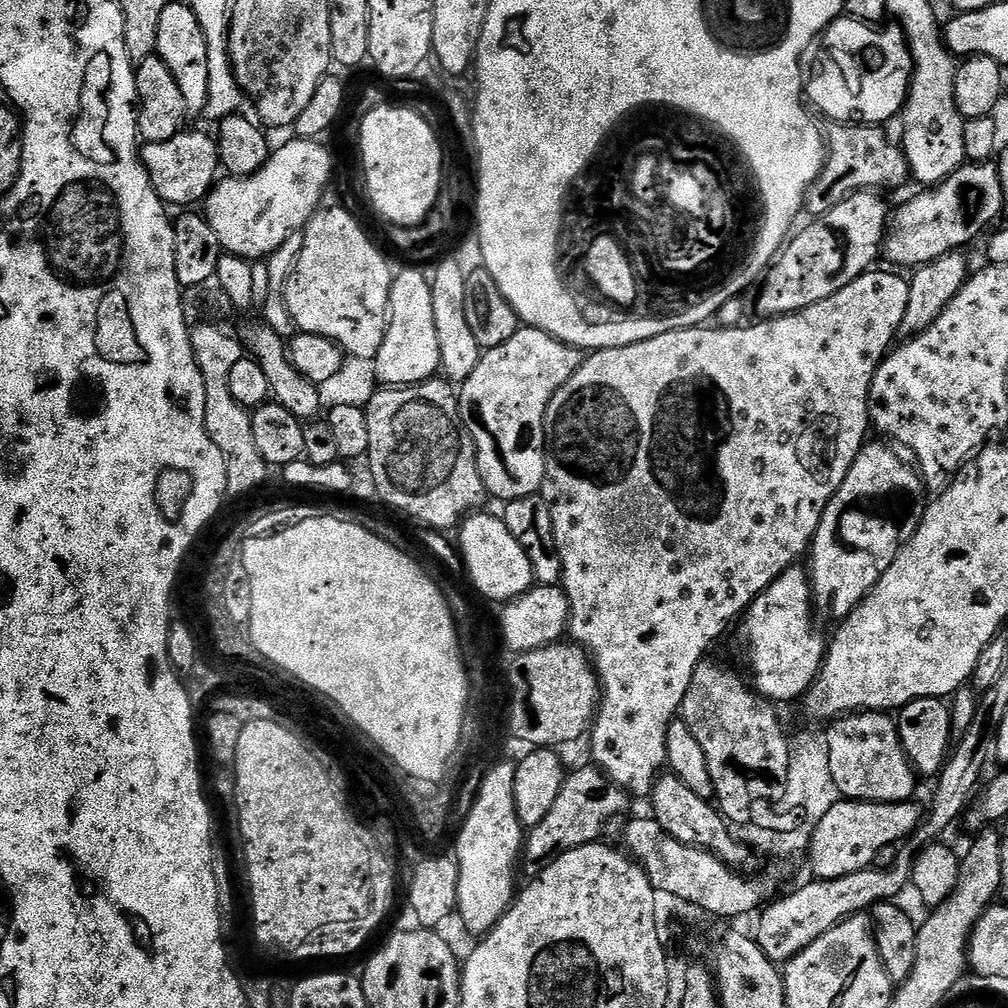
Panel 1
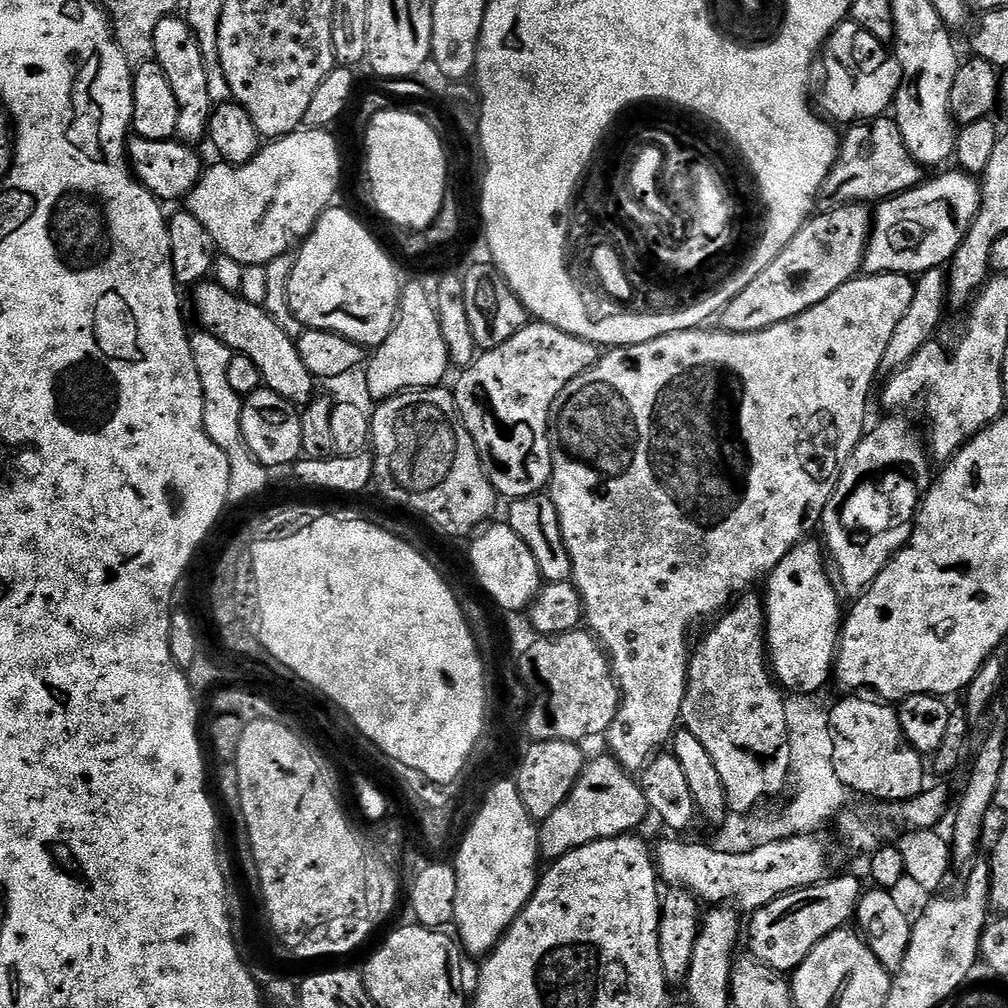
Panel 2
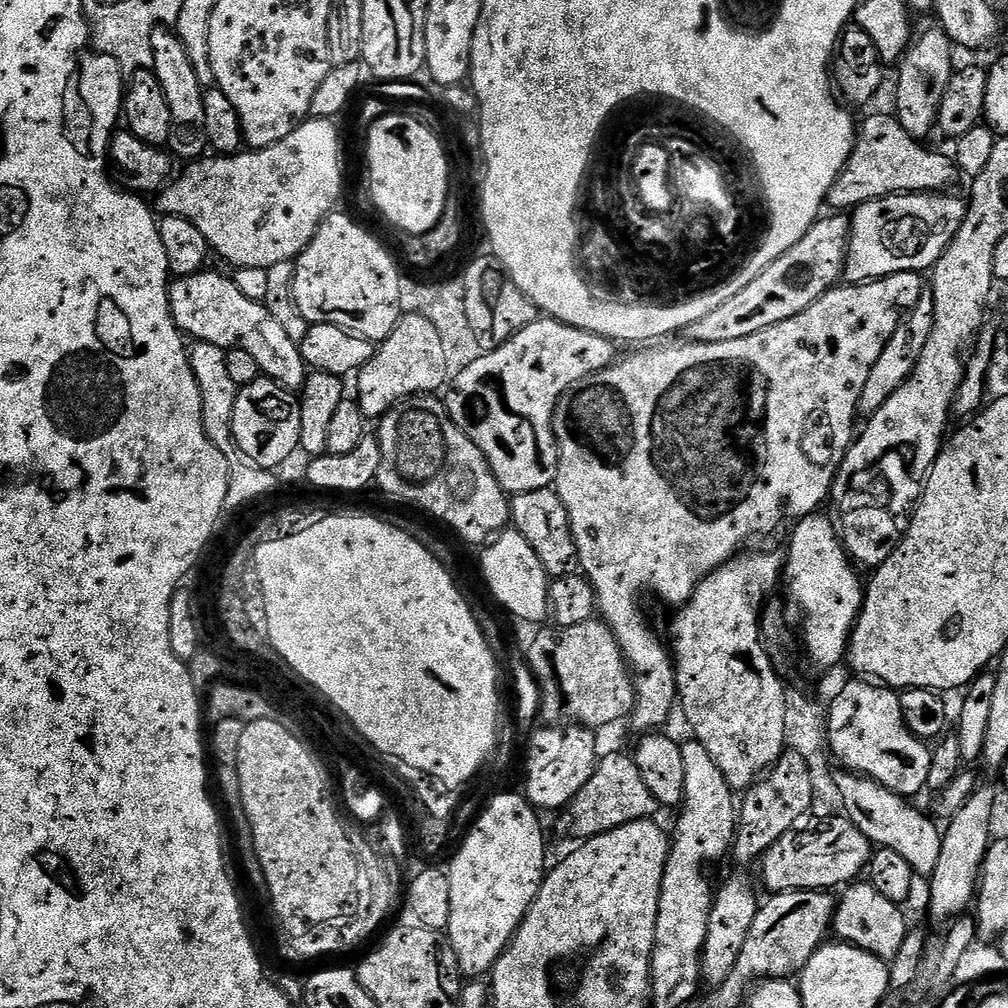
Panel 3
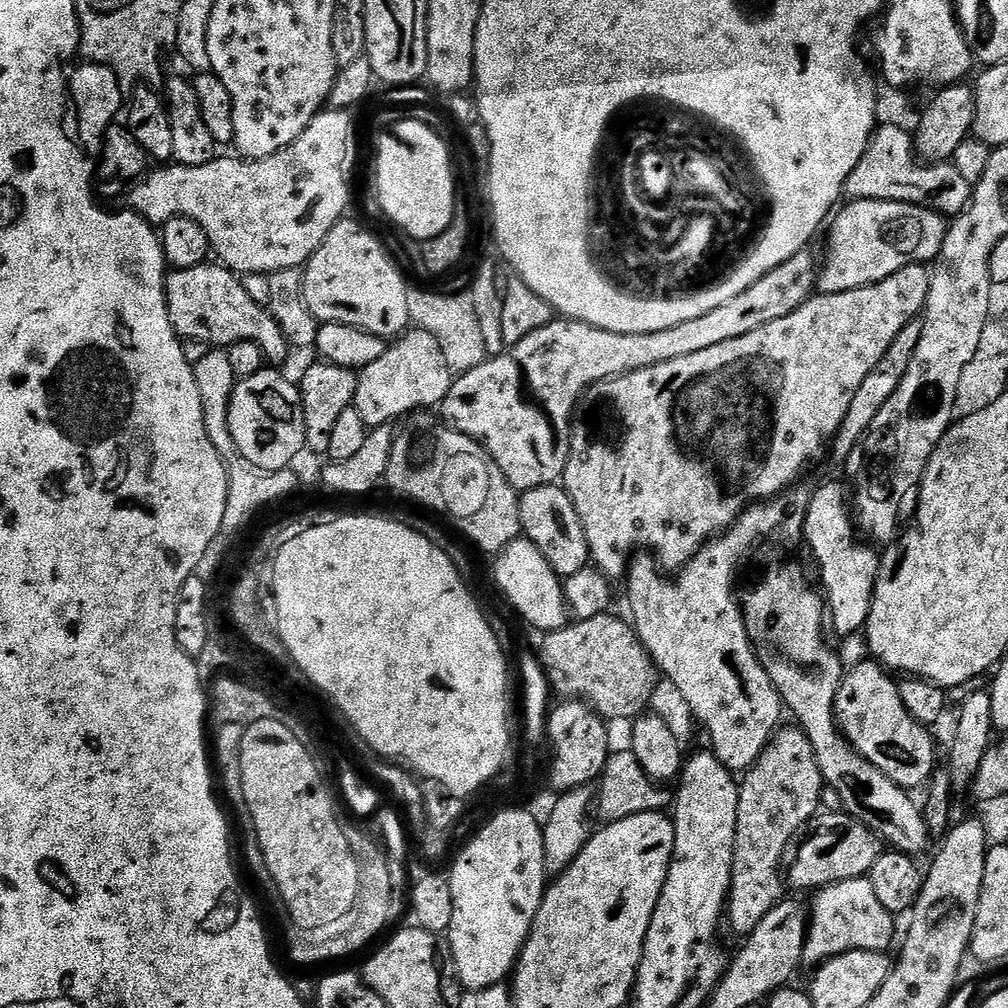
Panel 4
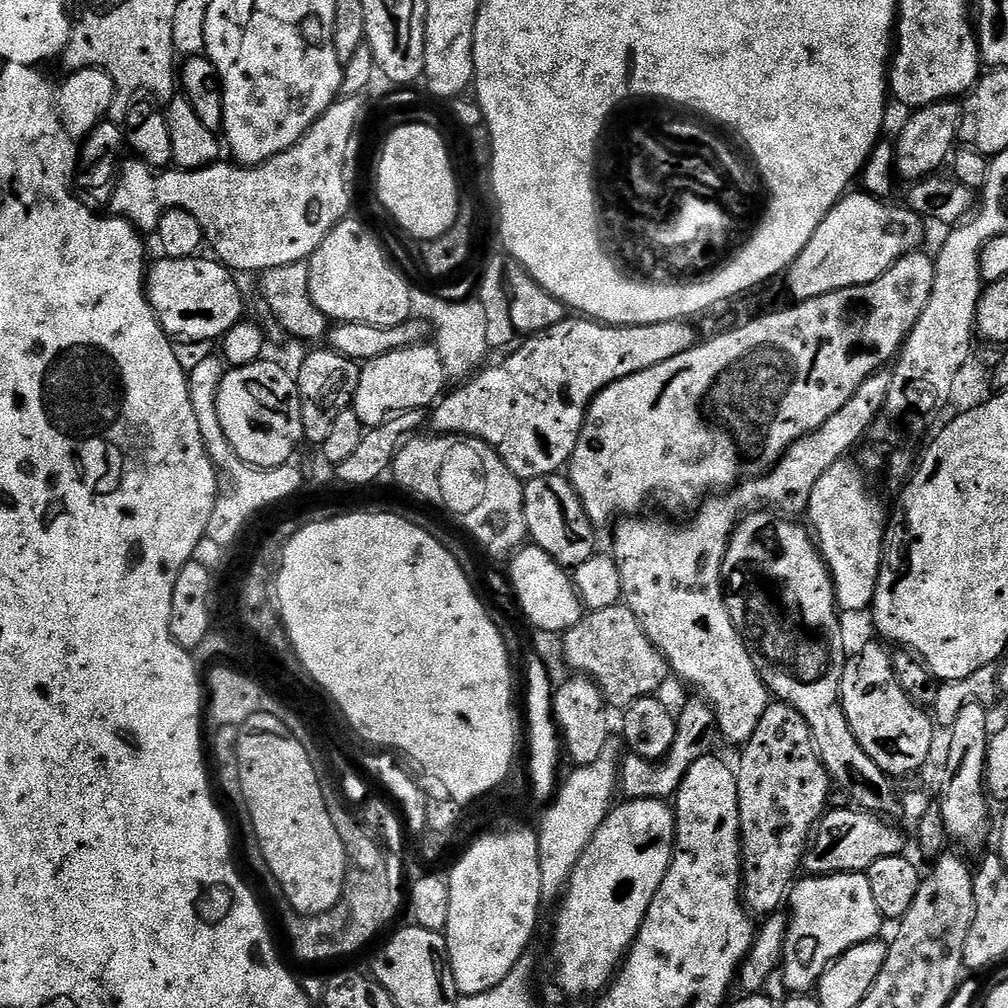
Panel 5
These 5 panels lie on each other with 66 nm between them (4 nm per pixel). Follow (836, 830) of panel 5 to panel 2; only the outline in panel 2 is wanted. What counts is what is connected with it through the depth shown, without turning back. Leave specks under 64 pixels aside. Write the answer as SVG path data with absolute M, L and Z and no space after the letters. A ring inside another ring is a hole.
M819 835L788 837L785 840L769 842L758 849L744 854L722 854L715 851L711 843L683 844L683 839L668 838L654 844L654 859L659 879L665 885L675 886L685 892L691 892L697 901L708 906L728 906L735 902L741 909L745 908L748 914L757 912L762 906L774 902L776 896L785 896L799 888L809 888L820 884L829 875L828 872L828 844L819 840Z

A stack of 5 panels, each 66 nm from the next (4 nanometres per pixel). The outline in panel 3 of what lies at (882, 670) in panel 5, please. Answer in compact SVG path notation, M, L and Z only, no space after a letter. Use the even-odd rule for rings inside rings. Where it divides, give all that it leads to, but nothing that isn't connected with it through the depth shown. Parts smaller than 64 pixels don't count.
M852 678L846 690L827 708L826 744L847 771L869 776L899 796L916 798L912 796L925 791L927 774L934 762L928 749L931 747L908 729L902 718L900 697L887 686Z

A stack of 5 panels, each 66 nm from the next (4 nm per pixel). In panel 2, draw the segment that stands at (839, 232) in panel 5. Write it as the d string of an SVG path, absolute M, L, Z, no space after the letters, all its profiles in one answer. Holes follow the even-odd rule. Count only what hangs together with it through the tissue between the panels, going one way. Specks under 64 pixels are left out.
M963 170L944 172L937 180L925 179L916 188L881 200L874 208L872 235L864 251L863 271L899 272L915 277L931 268L944 268L962 246L980 209L982 184Z

